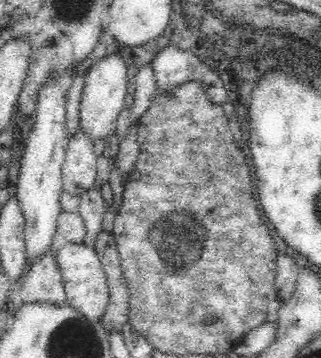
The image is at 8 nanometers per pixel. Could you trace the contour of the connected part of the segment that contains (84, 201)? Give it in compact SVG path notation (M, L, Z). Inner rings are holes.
M92 186L90 190L86 190L79 195L78 213L83 218L86 226L86 237L82 244L95 247L107 208L108 204L104 201L100 188Z

